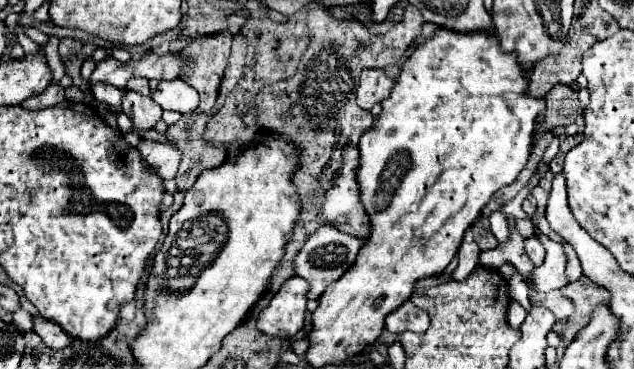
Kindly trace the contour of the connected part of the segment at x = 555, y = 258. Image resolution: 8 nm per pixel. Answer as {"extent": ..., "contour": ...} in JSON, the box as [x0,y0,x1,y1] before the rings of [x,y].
{"extent":[522,231,568,291],"contour":[[[536,231],[538,239],[542,241],[546,249],[546,259],[540,267],[534,267],[530,273],[522,275],[524,281],[528,281],[536,291],[552,291],[552,289],[562,289],[568,283],[566,275],[566,255],[560,243],[550,241],[544,237],[540,231]]]}

